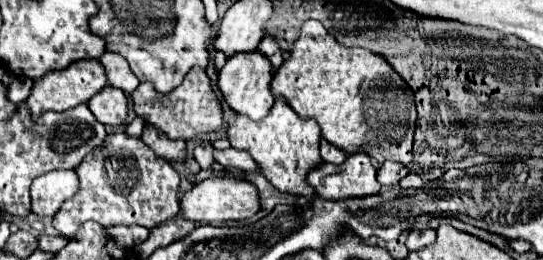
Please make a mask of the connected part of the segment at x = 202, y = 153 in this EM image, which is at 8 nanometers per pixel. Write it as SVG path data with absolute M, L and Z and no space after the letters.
M209 141L199 143L199 145L195 147L195 151L193 151L193 159L201 165L201 169L211 169L209 165L215 163L215 161L213 161L213 147L211 147L211 143L209 143Z

